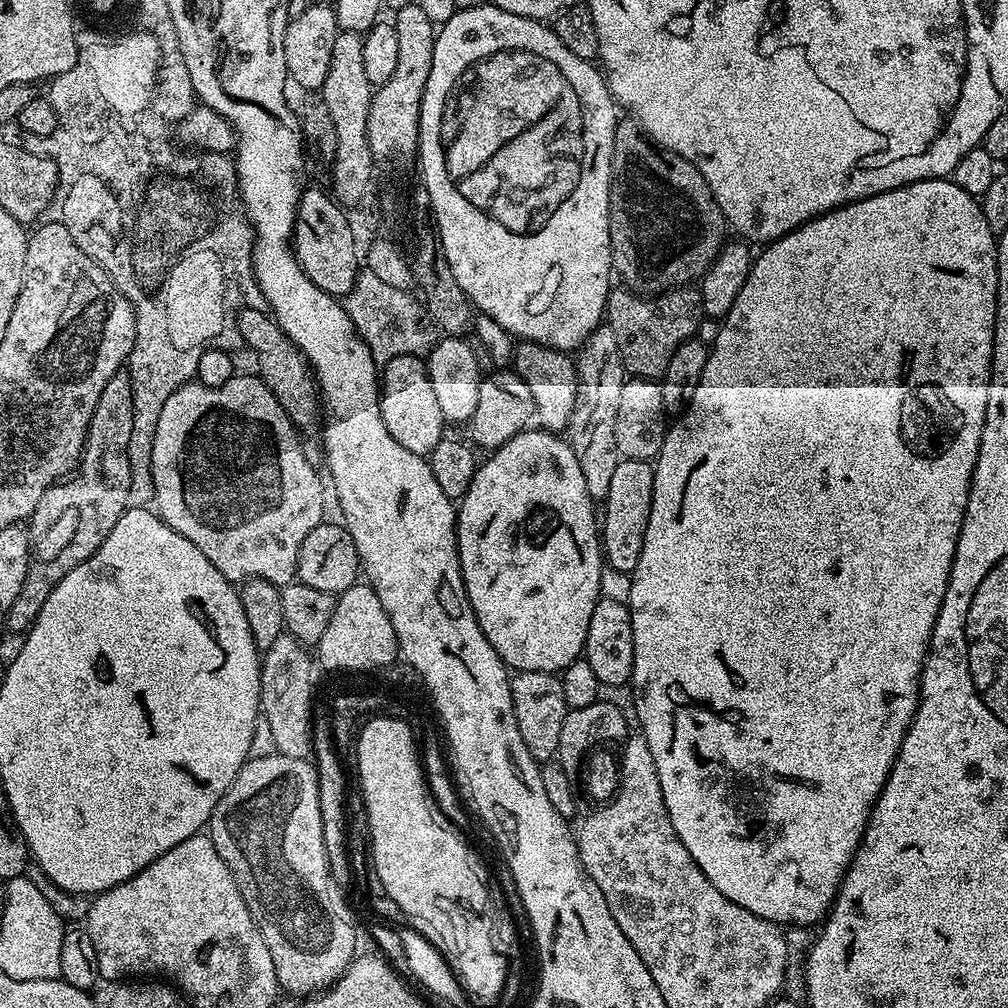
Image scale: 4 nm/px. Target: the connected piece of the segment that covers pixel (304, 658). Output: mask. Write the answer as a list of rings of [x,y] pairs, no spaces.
[[[287,634],[275,639],[274,646],[263,649],[260,661],[260,711],[268,723],[272,744],[281,756],[308,760],[312,750],[312,668],[309,649]]]

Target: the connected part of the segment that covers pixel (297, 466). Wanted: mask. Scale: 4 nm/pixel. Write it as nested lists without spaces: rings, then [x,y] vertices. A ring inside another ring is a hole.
[[[236,374],[217,388],[199,382],[183,384],[166,398],[162,414],[158,414],[150,489],[151,495],[156,495],[155,511],[182,538],[190,538],[226,579],[243,582],[259,578],[277,586],[293,583],[298,550],[306,542],[306,534],[325,519],[326,484],[304,457],[303,446],[297,427],[258,375]]]

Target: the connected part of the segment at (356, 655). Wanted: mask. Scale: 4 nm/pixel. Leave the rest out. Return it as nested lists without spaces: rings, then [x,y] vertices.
[[[357,582],[336,596],[334,614],[330,614],[326,631],[314,646],[314,656],[316,660],[324,660],[323,669],[342,674],[349,674],[353,668],[382,664],[386,660],[397,663],[398,645],[394,626],[390,626],[390,618],[386,610],[382,610],[382,602],[378,602],[378,594],[371,584]]]

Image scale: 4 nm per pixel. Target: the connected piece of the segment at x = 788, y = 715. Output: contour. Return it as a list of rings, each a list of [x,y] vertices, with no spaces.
[[[945,178],[945,179],[943,179],[943,180],[923,180],[923,181],[922,181],[922,182],[914,182],[914,183],[913,183],[913,184],[907,184],[907,185],[906,185],[906,186],[902,186],[902,187],[901,187],[901,188],[894,188],[894,187],[889,187],[889,189],[888,189],[888,191],[887,191],[887,192],[883,192],[883,193],[882,193],[882,194],[878,194],[878,195],[877,195],[877,196],[869,196],[869,195],[865,195],[865,196],[864,196],[864,197],[863,197],[863,198],[861,198],[861,199],[859,199],[859,200],[856,200],[856,201],[855,201],[855,202],[853,202],[853,204],[844,204],[844,205],[843,205],[843,206],[842,206],[842,207],[840,207],[840,208],[834,208],[834,209],[832,209],[832,211],[830,211],[830,212],[826,212],[826,213],[824,213],[824,215],[823,215],[823,216],[816,216],[816,217],[814,217],[814,219],[812,219],[812,220],[804,220],[804,221],[803,221],[803,223],[801,223],[801,225],[800,225],[800,227],[798,227],[798,228],[796,228],[796,229],[794,229],[794,231],[792,231],[792,232],[787,232],[787,233],[786,233],[786,235],[784,235],[784,236],[783,236],[783,237],[782,237],[782,239],[780,239],[780,240],[773,240],[773,241],[772,241],[772,243],[771,243],[771,244],[769,244],[769,245],[767,245],[767,247],[765,247],[765,248],[764,248],[764,249],[763,249],[763,251],[761,251],[761,252],[764,252],[764,253],[762,253],[762,254],[761,254],[761,256],[759,256],[759,255],[757,255],[757,256],[756,256],[756,257],[755,257],[755,259],[753,259],[753,261],[752,261],[752,269],[751,269],[751,270],[750,270],[750,274],[749,274],[749,275],[748,275],[748,277],[747,277],[747,278],[746,278],[746,282],[745,282],[745,283],[744,283],[744,285],[743,285],[743,286],[742,286],[742,290],[738,290],[738,298],[734,298],[734,306],[730,306],[730,310],[729,310],[729,311],[728,311],[728,313],[726,313],[726,315],[725,315],[725,316],[723,316],[723,318],[722,318],[722,319],[721,319],[721,320],[720,320],[720,321],[719,321],[719,323],[720,323],[720,329],[719,329],[719,330],[718,330],[718,338],[716,338],[716,339],[715,339],[715,340],[714,340],[714,342],[713,342],[713,344],[712,344],[712,346],[711,346],[711,347],[709,347],[709,349],[708,349],[708,357],[707,357],[707,358],[706,358],[706,366],[705,366],[705,367],[704,367],[704,369],[703,369],[703,370],[702,370],[702,378],[701,378],[701,379],[700,379],[700,381],[699,381],[699,382],[698,382],[698,390],[694,390],[694,398],[690,398],[690,402],[689,402],[689,403],[688,403],[688,406],[687,406],[687,408],[685,408],[685,409],[684,409],[684,411],[683,411],[683,413],[682,413],[682,415],[681,415],[681,416],[680,416],[680,417],[679,417],[679,419],[677,419],[677,420],[676,420],[676,421],[675,421],[675,424],[676,424],[676,423],[677,423],[677,424],[676,424],[676,429],[674,429],[674,430],[673,430],[673,432],[672,432],[672,429],[671,429],[671,430],[668,430],[668,431],[665,431],[665,434],[664,434],[664,441],[663,441],[663,442],[662,442],[662,446],[661,446],[661,447],[660,447],[660,455],[659,455],[659,456],[657,456],[657,457],[656,457],[656,459],[655,459],[655,461],[654,461],[654,467],[653,467],[653,470],[652,470],[652,473],[653,473],[653,474],[654,474],[654,494],[653,494],[653,495],[652,495],[652,505],[651,505],[651,506],[650,506],[650,522],[646,522],[646,538],[645,538],[645,539],[644,539],[644,541],[643,541],[643,542],[642,542],[642,554],[641,554],[641,555],[640,555],[640,557],[639,557],[639,558],[638,558],[638,566],[637,566],[637,567],[636,567],[636,568],[635,568],[635,570],[633,570],[633,571],[632,571],[632,573],[630,573],[630,580],[632,580],[632,585],[630,585],[630,586],[629,586],[629,588],[628,588],[628,596],[627,596],[627,595],[626,595],[626,603],[627,603],[627,605],[628,605],[628,609],[629,609],[629,610],[630,610],[630,614],[631,614],[631,615],[632,615],[632,629],[633,629],[633,630],[634,630],[634,670],[633,670],[633,671],[632,671],[632,679],[631,679],[631,681],[630,681],[630,689],[631,689],[631,688],[632,688],[632,696],[633,696],[633,698],[634,698],[634,699],[636,699],[636,716],[637,716],[637,718],[638,718],[638,719],[640,719],[640,728],[639,728],[639,731],[640,731],[640,732],[641,732],[641,733],[642,733],[642,734],[643,734],[643,735],[644,735],[644,737],[645,737],[645,738],[646,738],[646,742],[647,742],[647,743],[648,743],[648,745],[649,745],[649,746],[650,746],[650,754],[654,754],[654,766],[658,766],[658,782],[662,782],[662,798],[663,798],[663,799],[664,799],[664,801],[665,801],[665,802],[666,802],[666,810],[667,810],[667,811],[668,811],[668,813],[669,813],[669,814],[670,814],[670,826],[674,826],[674,830],[675,830],[675,831],[676,831],[676,833],[677,833],[677,834],[678,834],[678,838],[682,838],[682,846],[686,846],[686,850],[690,850],[690,858],[694,858],[694,862],[698,862],[698,866],[699,866],[699,867],[700,867],[700,869],[701,869],[701,870],[702,870],[702,874],[706,874],[706,878],[710,878],[710,882],[711,882],[711,883],[712,883],[712,885],[713,885],[713,886],[715,886],[715,887],[716,887],[716,888],[717,888],[717,890],[718,890],[718,891],[720,891],[720,893],[722,893],[722,894],[726,894],[726,898],[730,898],[730,902],[738,902],[738,906],[742,906],[742,907],[743,907],[743,908],[745,908],[745,909],[746,909],[746,910],[750,910],[750,914],[758,914],[758,918],[766,918],[766,919],[767,919],[767,920],[769,920],[769,921],[770,921],[770,923],[772,923],[772,924],[774,924],[774,925],[777,925],[777,926],[785,926],[785,925],[784,925],[784,924],[816,924],[816,923],[817,923],[817,924],[816,924],[816,925],[819,925],[819,924],[820,924],[820,923],[821,923],[821,921],[823,921],[823,920],[824,920],[824,919],[825,919],[825,917],[827,917],[827,915],[828,915],[828,911],[829,911],[829,910],[830,910],[830,909],[831,909],[831,908],[832,908],[832,904],[833,904],[833,903],[834,903],[834,902],[835,902],[835,901],[836,901],[836,890],[837,890],[837,888],[839,888],[839,886],[840,886],[840,883],[841,883],[841,882],[843,882],[843,880],[844,880],[844,875],[846,875],[846,874],[847,874],[847,872],[848,872],[848,867],[850,867],[850,866],[851,866],[851,865],[852,865],[852,859],[853,859],[853,858],[854,858],[854,854],[855,854],[855,853],[856,853],[856,851],[857,851],[857,850],[858,850],[858,846],[859,846],[859,845],[860,845],[860,843],[861,843],[861,842],[862,842],[862,838],[863,838],[863,837],[864,837],[864,828],[865,828],[865,826],[866,826],[866,825],[868,825],[868,819],[869,819],[869,818],[870,818],[870,814],[871,814],[871,813],[872,813],[872,808],[873,808],[873,807],[874,807],[874,806],[875,806],[875,804],[876,804],[876,800],[877,800],[877,798],[879,798],[879,797],[880,797],[880,792],[881,792],[881,790],[883,790],[883,789],[884,789],[884,783],[885,783],[885,782],[886,782],[886,778],[887,778],[887,777],[888,777],[888,775],[889,775],[889,774],[890,774],[890,770],[891,770],[891,769],[892,769],[892,767],[893,767],[893,766],[894,766],[894,762],[895,762],[895,761],[896,761],[896,755],[897,755],[897,754],[898,754],[898,750],[899,750],[899,749],[900,749],[900,747],[901,747],[901,746],[902,746],[902,742],[903,742],[903,741],[904,741],[904,736],[905,736],[905,735],[906,735],[906,734],[907,734],[907,732],[908,732],[908,727],[910,727],[910,726],[911,726],[911,724],[912,724],[912,719],[913,719],[913,718],[914,718],[914,714],[915,714],[915,713],[916,713],[916,707],[918,707],[918,705],[919,705],[919,704],[920,704],[920,673],[921,673],[921,672],[923,672],[923,671],[924,671],[924,660],[925,660],[925,658],[927,658],[927,656],[928,656],[928,646],[929,646],[929,644],[931,644],[931,642],[932,642],[932,631],[933,631],[933,630],[934,630],[934,626],[935,626],[935,625],[936,625],[936,619],[937,619],[937,618],[938,618],[938,610],[942,610],[942,598],[946,598],[946,590],[947,590],[947,589],[948,589],[948,579],[949,579],[949,578],[950,578],[950,570],[951,570],[951,569],[952,569],[952,563],[953,563],[953,562],[954,562],[954,554],[955,554],[955,553],[956,553],[956,547],[957,547],[957,546],[958,546],[958,538],[959,538],[959,537],[960,537],[960,531],[961,531],[961,530],[962,530],[962,522],[963,522],[963,521],[964,521],[964,515],[965,515],[965,514],[966,514],[966,510],[967,510],[967,509],[968,509],[968,495],[969,495],[969,494],[970,494],[970,490],[971,490],[971,489],[972,489],[972,475],[973,475],[973,474],[974,474],[974,470],[975,470],[975,469],[976,469],[976,459],[977,459],[977,458],[978,458],[978,450],[979,450],[979,449],[980,449],[980,443],[981,443],[981,442],[982,442],[982,430],[983,430],[983,429],[984,429],[984,419],[985,419],[985,418],[986,418],[986,402],[987,402],[987,401],[988,401],[988,387],[989,387],[989,386],[990,386],[990,382],[991,382],[991,381],[992,381],[992,332],[993,332],[993,331],[994,331],[994,329],[995,329],[995,328],[996,328],[996,291],[997,291],[997,290],[998,290],[998,266],[997,266],[997,265],[996,265],[996,250],[997,250],[997,247],[998,247],[998,240],[997,240],[997,237],[996,237],[996,236],[995,236],[995,235],[994,235],[994,233],[993,233],[993,232],[992,232],[992,231],[991,231],[991,230],[990,230],[990,226],[989,226],[989,225],[988,225],[988,223],[987,223],[987,222],[986,222],[986,218],[985,218],[985,217],[984,217],[984,210],[983,210],[983,207],[982,207],[982,204],[981,204],[981,201],[980,201],[980,200],[979,200],[979,199],[977,199],[977,197],[975,197],[975,196],[971,196],[971,195],[970,195],[970,194],[966,194],[966,190],[962,190],[962,189],[961,189],[961,188],[959,188],[959,187],[958,187],[958,185],[957,185],[957,184],[954,184],[954,183],[952,183],[952,181],[951,181],[951,179],[948,179],[948,178]]]

